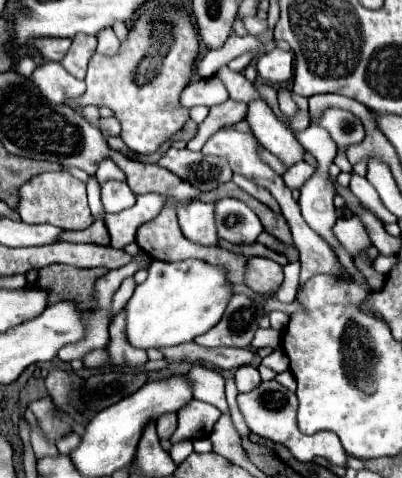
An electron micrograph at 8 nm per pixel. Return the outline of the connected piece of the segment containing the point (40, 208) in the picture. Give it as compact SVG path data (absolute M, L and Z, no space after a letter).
M66 170L60 172L46 172L20 188L20 204L18 214L26 224L54 224L64 230L84 230L88 228L94 218L88 208L86 200L86 184L78 178L70 176Z

